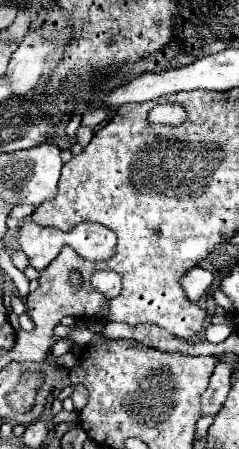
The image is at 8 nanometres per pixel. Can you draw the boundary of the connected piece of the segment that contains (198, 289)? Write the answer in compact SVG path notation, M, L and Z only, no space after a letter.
M193 267L189 269L189 273L185 273L185 277L181 277L181 287L185 289L185 295L197 303L201 299L201 295L207 291L207 287L213 281L213 273L205 271L201 267Z

